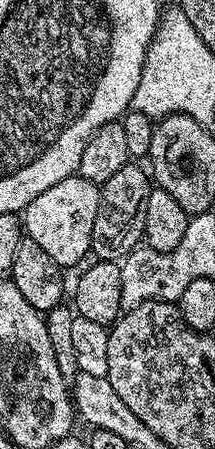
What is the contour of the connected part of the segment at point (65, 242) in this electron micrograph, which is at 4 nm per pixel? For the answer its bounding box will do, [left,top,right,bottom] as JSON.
[24,174,100,269]

